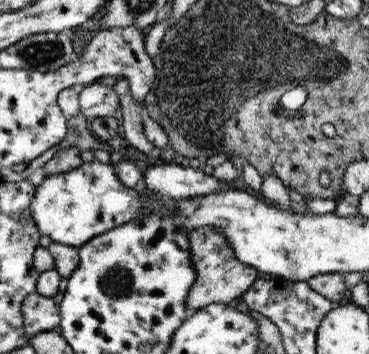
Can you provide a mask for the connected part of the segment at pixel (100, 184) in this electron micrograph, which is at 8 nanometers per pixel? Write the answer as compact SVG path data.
M99 160L83 162L72 170L45 176L42 184L35 187L35 198L31 200L31 217L41 235L47 235L53 243L79 248L103 232L117 228L153 210L153 203L143 199L136 188L121 184L112 163Z

